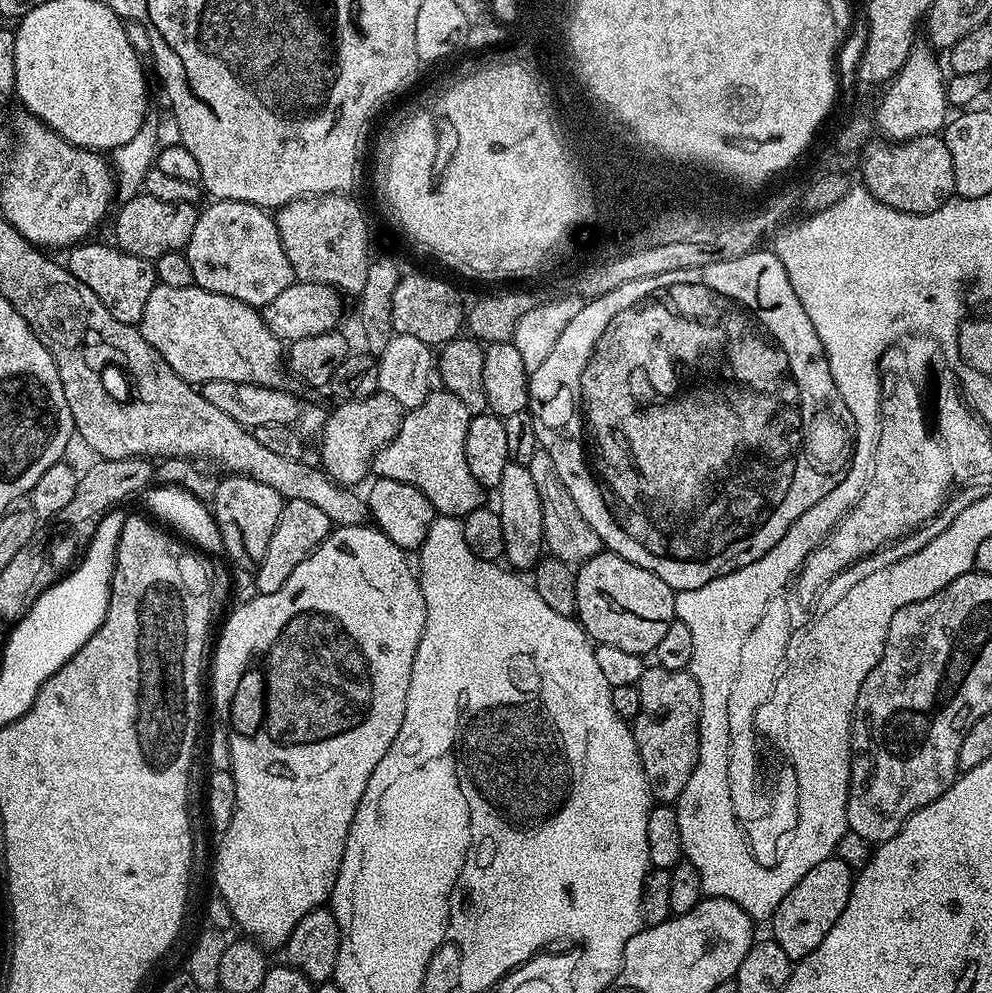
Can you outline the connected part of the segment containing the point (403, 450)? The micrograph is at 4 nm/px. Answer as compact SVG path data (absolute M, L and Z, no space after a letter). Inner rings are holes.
M433 390L428 393L426 402L417 408L409 408L402 418L402 426L398 434L372 460L371 475L376 478L394 478L394 482L406 482L414 486L414 490L422 490L426 498L430 498L430 506L441 516L463 518L474 510L485 507L486 489L470 474L470 466L466 466L466 430L470 413L466 406L454 394L447 390Z

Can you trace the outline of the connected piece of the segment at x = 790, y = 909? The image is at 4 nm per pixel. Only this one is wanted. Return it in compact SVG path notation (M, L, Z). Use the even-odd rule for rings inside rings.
M834 854L826 862L818 862L818 866L814 866L814 870L810 870L810 874L806 874L802 882L798 882L782 902L778 902L778 910L774 910L770 921L770 936L778 946L782 946L782 950L786 950L793 962L806 958L822 946L822 938L830 934L830 926L834 926L842 910L846 910L853 879L853 867Z

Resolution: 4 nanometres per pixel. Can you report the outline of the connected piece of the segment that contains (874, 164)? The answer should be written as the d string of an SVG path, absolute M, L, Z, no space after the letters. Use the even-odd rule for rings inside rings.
M939 135L919 136L903 142L869 143L863 149L864 161L860 172L864 175L863 187L878 202L890 206L899 212L909 212L912 216L921 216L942 207L953 199L954 162L950 162L950 150Z

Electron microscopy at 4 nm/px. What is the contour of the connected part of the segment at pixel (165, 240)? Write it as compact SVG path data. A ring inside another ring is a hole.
M137 194L119 205L121 208L116 214L116 240L115 247L120 248L126 254L134 254L143 260L155 260L167 252L179 252L187 249L190 242L190 234L194 234L198 208L196 204L186 202L161 202L158 198L150 198L143 194Z

